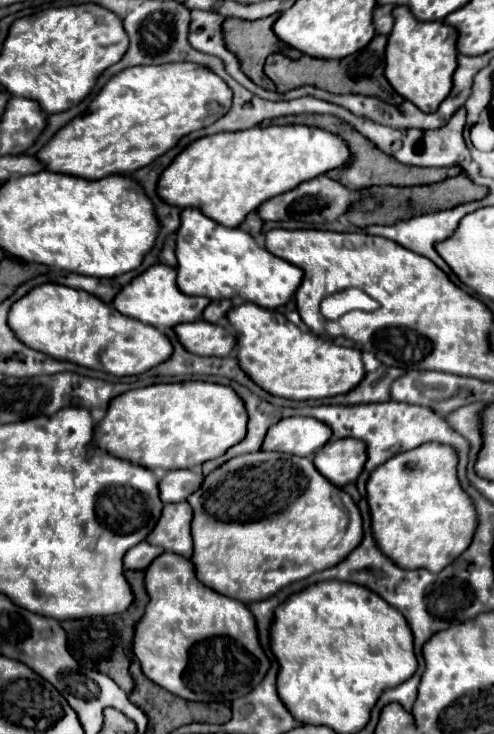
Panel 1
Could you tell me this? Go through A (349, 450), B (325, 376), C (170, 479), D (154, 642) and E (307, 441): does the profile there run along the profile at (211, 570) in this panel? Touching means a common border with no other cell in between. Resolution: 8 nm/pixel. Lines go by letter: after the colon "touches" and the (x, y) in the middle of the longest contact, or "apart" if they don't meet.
A: touches (324, 475)
B: apart
C: touches (195, 488)
D: touches (211, 588)
E: touches (286, 453)

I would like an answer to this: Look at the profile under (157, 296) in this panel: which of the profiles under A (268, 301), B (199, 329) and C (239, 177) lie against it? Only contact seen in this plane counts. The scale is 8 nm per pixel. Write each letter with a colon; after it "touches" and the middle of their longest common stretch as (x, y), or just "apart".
A: touches (186, 293)
B: touches (185, 322)
C: apart

